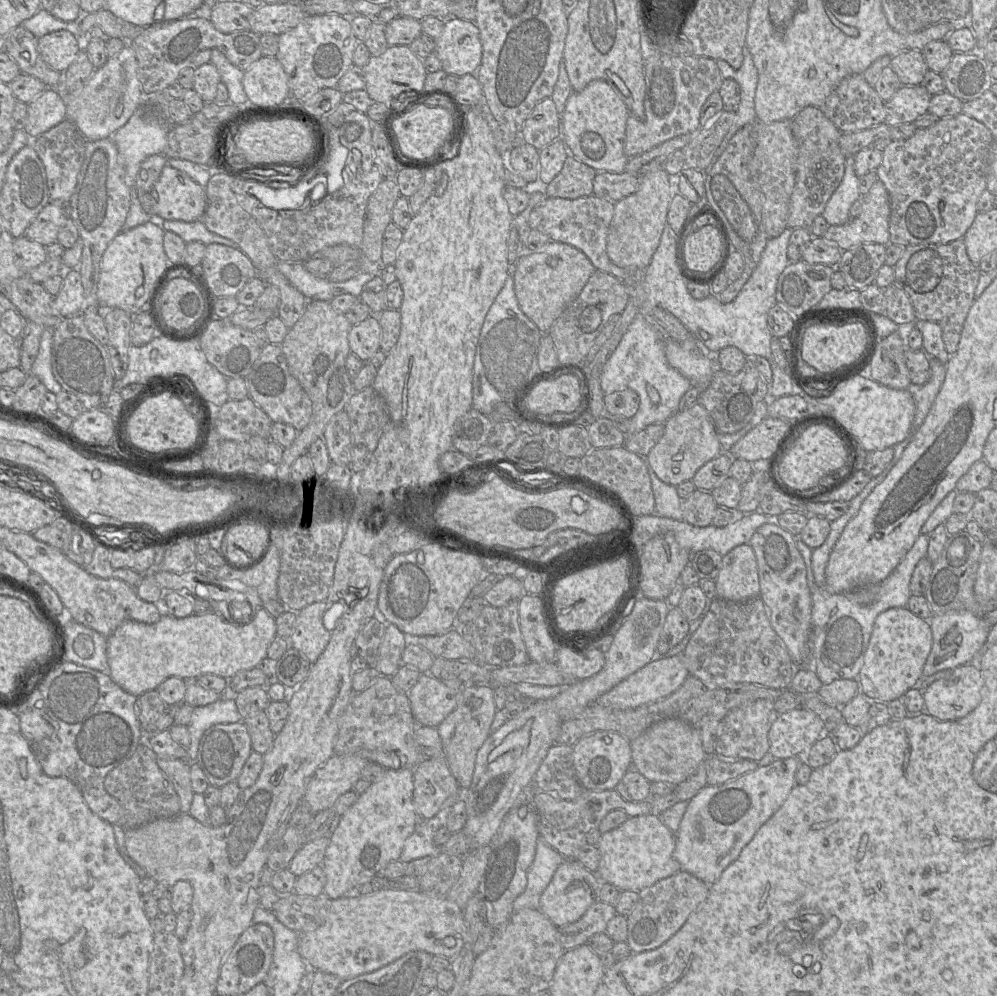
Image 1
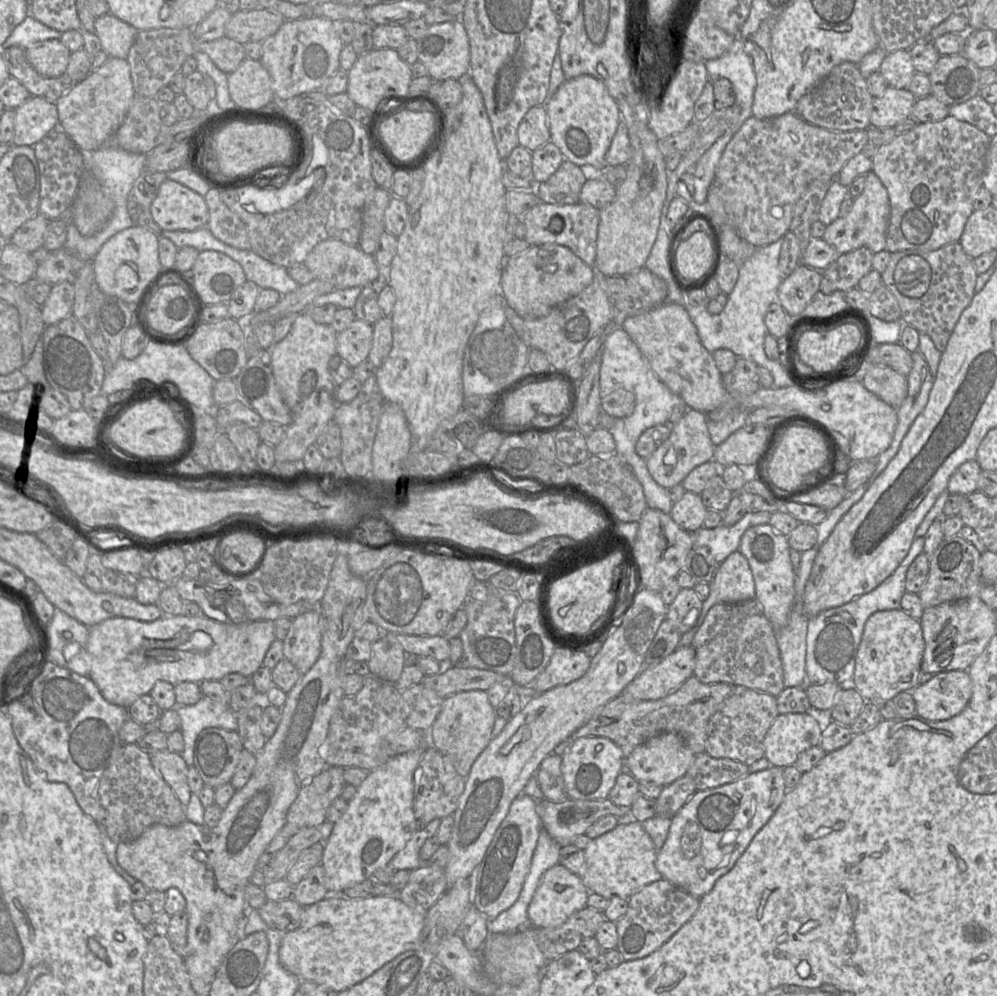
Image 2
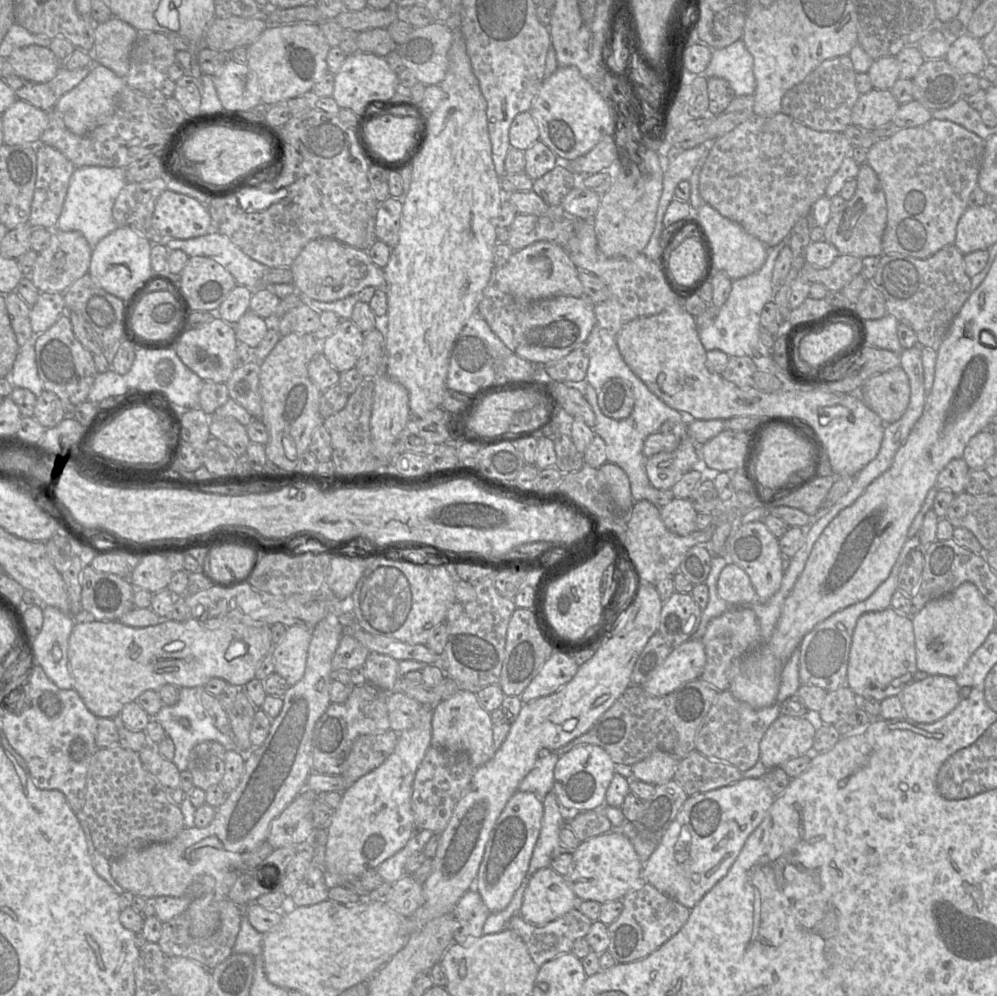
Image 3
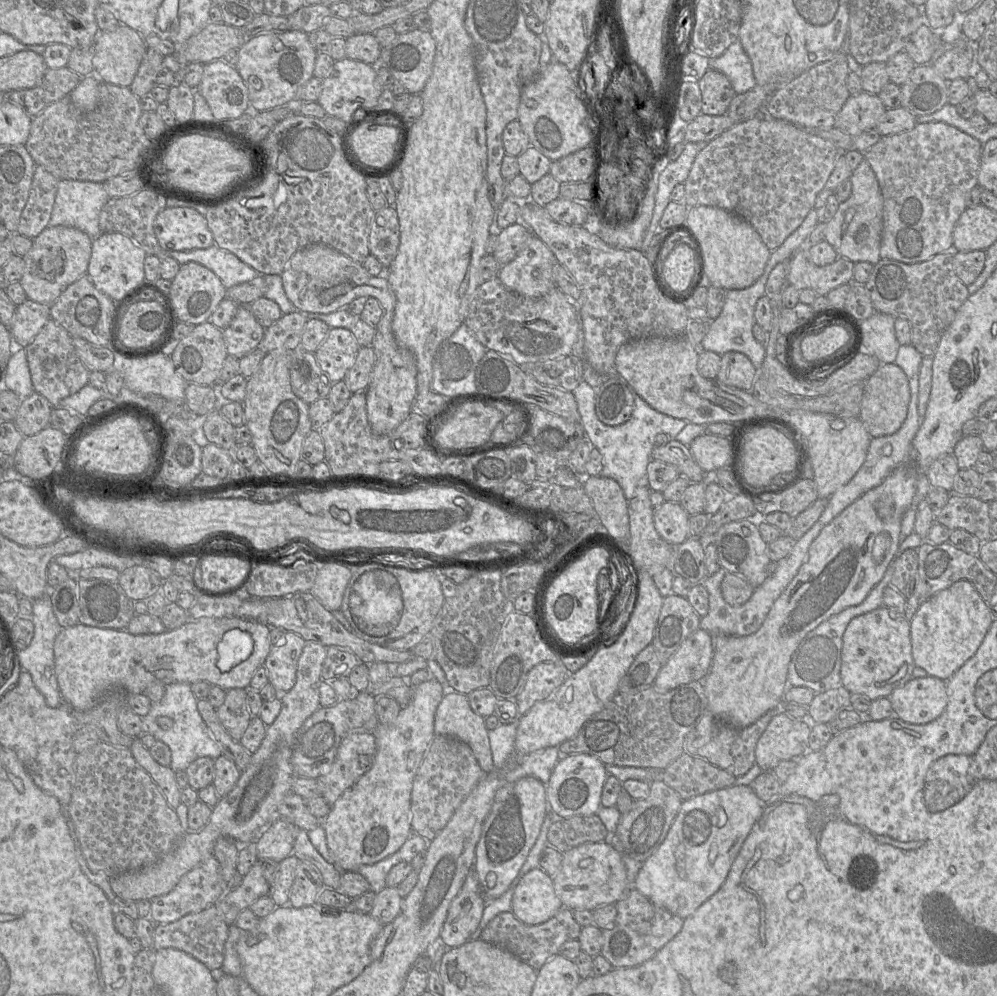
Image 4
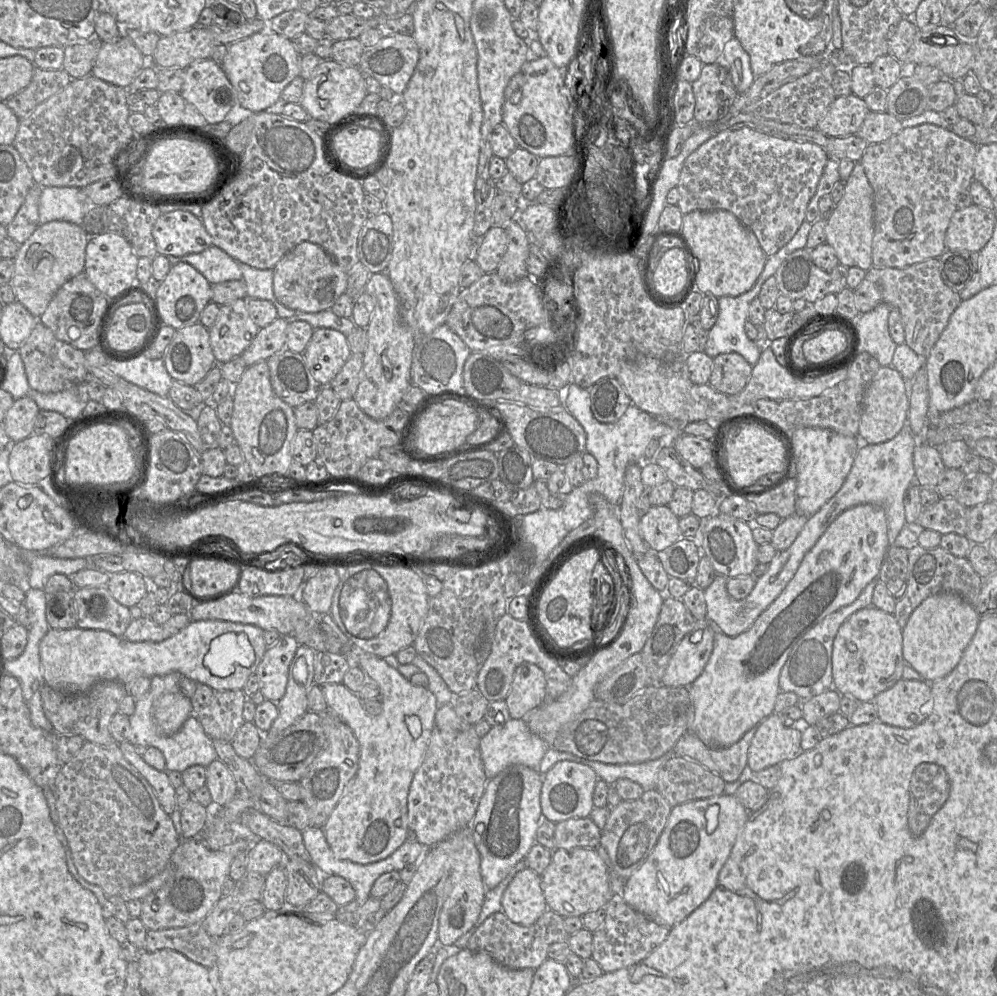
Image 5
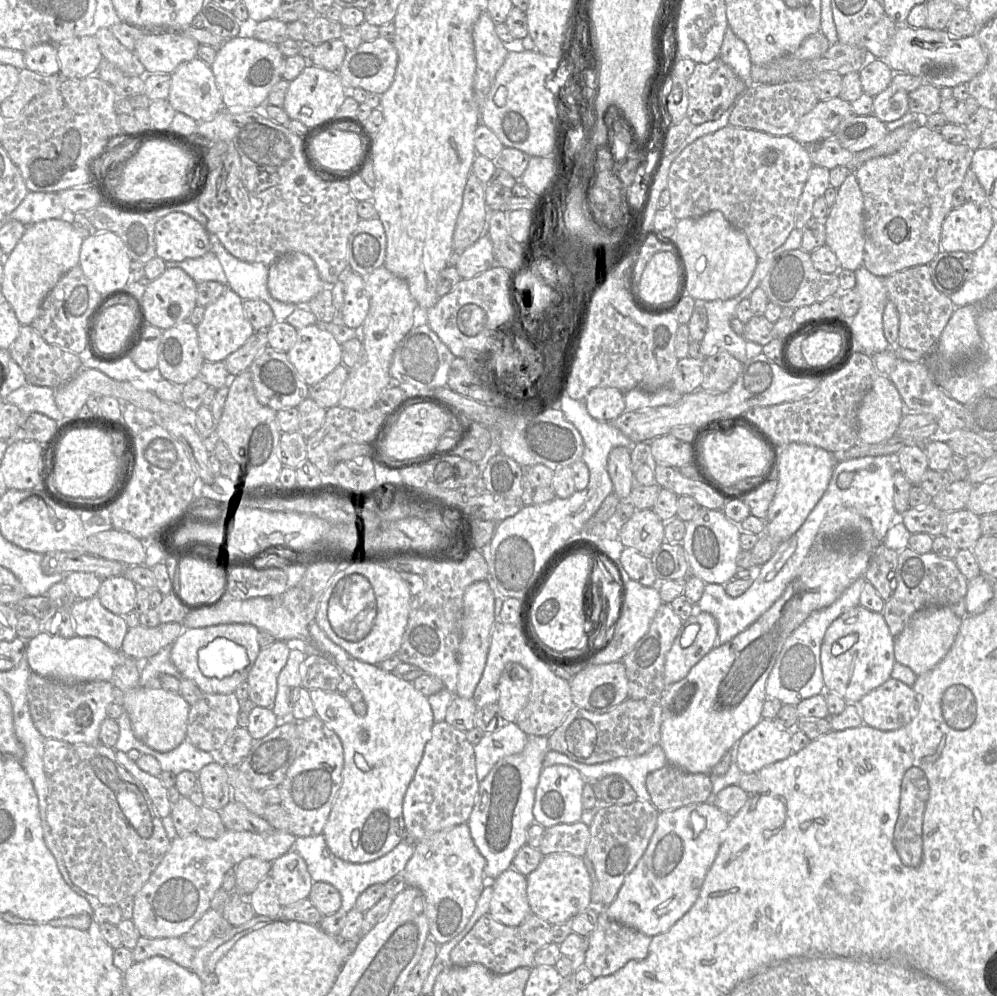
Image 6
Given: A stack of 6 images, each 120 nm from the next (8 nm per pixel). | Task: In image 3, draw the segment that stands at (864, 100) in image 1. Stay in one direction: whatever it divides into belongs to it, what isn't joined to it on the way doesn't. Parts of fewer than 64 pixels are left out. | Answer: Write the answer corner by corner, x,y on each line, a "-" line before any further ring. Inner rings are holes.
849,55
838,56
822,62
802,82
788,90
781,101
781,113
816,131
844,132
852,125
852,109
860,93
856,87
856,71

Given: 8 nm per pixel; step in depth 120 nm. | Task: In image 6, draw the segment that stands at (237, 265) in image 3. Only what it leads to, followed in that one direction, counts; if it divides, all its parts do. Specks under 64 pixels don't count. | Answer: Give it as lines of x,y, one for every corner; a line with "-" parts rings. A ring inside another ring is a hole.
209,251
197,258
182,261
165,261
166,268
177,267
183,269
194,281
217,281
227,285
227,277
217,256

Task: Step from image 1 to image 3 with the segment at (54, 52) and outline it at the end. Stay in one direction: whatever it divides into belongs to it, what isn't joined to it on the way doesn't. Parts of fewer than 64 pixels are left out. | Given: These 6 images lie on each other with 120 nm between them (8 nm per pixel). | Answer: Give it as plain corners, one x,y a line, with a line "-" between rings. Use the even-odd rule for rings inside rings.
37,45
17,49
6,60
15,75
33,83
52,80
63,66
49,47

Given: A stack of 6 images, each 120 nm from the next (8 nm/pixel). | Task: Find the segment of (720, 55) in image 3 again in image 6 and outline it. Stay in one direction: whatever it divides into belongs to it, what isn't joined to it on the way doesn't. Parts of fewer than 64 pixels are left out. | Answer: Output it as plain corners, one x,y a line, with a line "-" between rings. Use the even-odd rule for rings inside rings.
728,27
718,56
743,81
749,82
752,62
746,44

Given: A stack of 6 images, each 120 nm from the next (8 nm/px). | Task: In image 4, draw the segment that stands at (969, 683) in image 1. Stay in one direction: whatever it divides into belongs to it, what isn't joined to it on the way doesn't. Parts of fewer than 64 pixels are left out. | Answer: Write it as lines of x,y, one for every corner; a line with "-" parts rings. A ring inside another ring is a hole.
930,675
912,678
887,698
897,718
911,724
926,724
939,717
947,706
946,681

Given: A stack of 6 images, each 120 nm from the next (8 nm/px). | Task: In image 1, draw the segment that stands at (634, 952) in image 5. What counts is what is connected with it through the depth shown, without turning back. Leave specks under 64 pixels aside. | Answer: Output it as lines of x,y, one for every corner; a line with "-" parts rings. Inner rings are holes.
680,870
639,892
638,901
627,915
627,944
633,953
658,948
670,939
694,910
707,898
710,885
696,876

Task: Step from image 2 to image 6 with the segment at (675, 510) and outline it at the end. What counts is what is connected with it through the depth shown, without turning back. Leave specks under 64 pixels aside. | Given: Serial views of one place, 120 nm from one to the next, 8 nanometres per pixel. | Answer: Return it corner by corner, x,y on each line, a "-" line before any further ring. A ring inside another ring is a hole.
652,509
636,510
621,527
619,539
624,547
650,557
665,542
664,525

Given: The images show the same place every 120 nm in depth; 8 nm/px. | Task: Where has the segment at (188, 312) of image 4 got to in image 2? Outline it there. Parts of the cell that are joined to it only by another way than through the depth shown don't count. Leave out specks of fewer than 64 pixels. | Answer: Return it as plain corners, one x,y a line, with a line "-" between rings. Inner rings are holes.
204,250
190,272
186,272
201,307
228,302
233,293
247,281
242,267
226,254

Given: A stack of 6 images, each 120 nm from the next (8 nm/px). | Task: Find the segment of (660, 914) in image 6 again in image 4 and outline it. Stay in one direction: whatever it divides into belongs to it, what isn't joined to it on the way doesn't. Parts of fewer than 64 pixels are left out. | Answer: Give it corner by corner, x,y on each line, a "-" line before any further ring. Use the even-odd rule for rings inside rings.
732,785
683,800
664,841
642,863
631,887
635,887
657,907
682,919
687,918
722,886
738,851
761,816
763,808
764,803
749,785

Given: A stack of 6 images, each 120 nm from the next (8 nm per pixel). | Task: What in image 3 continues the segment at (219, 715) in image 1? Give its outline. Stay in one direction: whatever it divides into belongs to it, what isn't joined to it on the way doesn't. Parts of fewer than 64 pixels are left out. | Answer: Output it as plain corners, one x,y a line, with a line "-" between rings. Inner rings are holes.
179,688
178,701
171,706
164,705
160,711
151,718
162,725
166,734
174,742
175,753
172,762
177,766
180,772
188,769
190,752
194,746
201,742
212,740
221,743
227,749
237,749
235,747
235,740
233,741
231,737
224,735
217,729
211,716
203,707
200,701
200,688

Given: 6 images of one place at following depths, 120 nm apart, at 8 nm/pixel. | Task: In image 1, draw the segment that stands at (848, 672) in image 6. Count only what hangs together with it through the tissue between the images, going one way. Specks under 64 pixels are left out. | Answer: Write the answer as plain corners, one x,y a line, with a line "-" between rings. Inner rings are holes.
907,607
889,608
875,619
864,663
858,675
860,691
870,701
889,702
899,699
922,675
933,643
928,620
912,613

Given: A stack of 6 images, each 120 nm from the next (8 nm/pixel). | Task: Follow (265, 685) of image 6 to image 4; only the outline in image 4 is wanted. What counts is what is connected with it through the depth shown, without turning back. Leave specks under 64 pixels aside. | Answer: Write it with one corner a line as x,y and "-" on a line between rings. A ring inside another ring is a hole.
286,631
283,640
272,645
263,666
267,670
268,682
279,694
295,685
297,663
305,643
297,633

